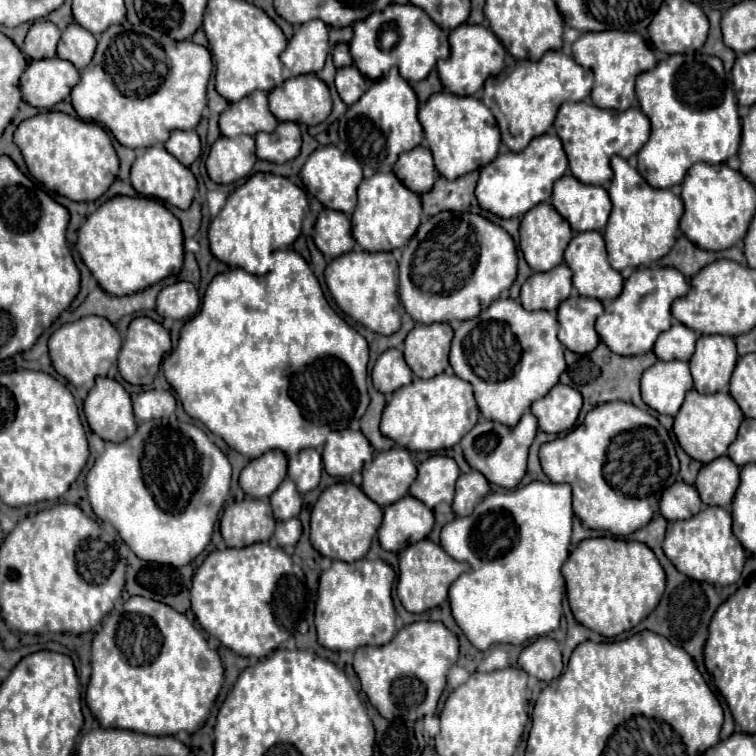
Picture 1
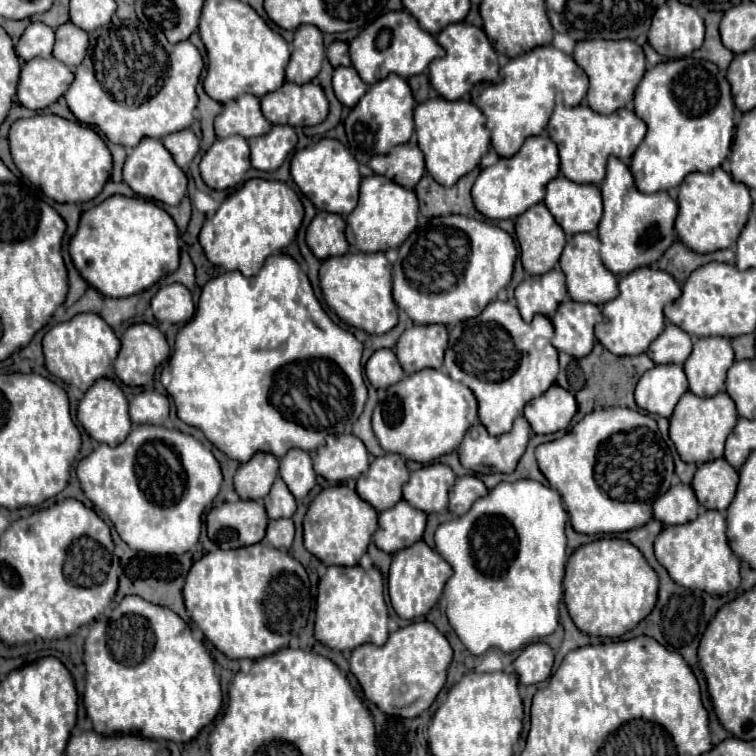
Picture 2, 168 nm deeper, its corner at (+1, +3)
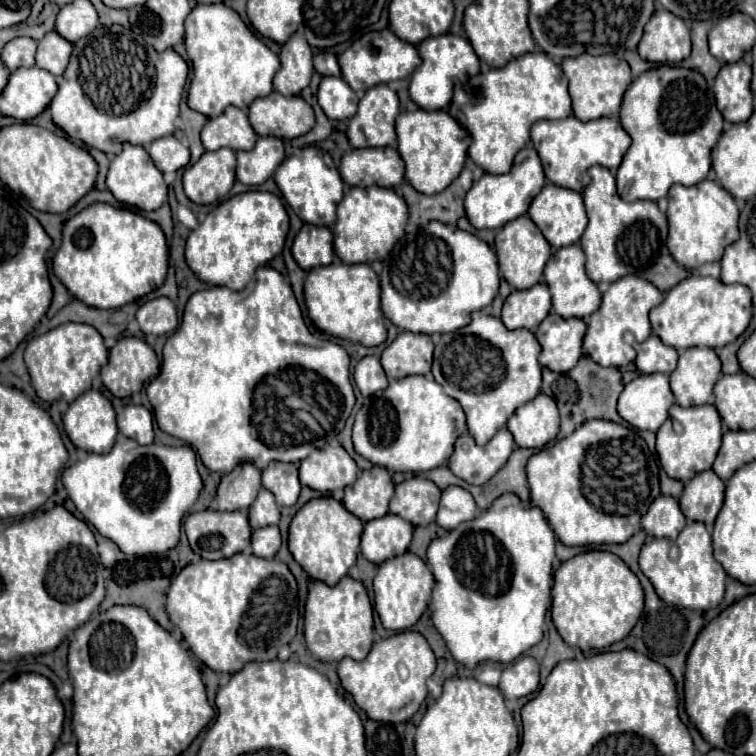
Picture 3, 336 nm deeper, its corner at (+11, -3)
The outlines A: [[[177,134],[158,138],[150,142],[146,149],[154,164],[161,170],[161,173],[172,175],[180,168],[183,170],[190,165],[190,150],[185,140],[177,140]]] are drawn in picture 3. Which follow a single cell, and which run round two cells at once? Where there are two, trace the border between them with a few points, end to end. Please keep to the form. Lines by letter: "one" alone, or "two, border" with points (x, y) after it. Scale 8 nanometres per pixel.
A: one

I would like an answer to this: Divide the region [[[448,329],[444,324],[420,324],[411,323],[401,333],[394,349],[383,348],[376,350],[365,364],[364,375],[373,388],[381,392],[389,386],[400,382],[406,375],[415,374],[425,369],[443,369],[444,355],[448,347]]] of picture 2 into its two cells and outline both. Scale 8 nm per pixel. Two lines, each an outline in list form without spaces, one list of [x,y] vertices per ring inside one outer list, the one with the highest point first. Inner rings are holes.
[[[411,323],[401,333],[394,351],[406,375],[425,369],[443,369],[448,347],[448,329],[444,324],[422,326]]]
[[[394,349],[376,350],[365,364],[364,375],[373,388],[381,392],[406,376]]]

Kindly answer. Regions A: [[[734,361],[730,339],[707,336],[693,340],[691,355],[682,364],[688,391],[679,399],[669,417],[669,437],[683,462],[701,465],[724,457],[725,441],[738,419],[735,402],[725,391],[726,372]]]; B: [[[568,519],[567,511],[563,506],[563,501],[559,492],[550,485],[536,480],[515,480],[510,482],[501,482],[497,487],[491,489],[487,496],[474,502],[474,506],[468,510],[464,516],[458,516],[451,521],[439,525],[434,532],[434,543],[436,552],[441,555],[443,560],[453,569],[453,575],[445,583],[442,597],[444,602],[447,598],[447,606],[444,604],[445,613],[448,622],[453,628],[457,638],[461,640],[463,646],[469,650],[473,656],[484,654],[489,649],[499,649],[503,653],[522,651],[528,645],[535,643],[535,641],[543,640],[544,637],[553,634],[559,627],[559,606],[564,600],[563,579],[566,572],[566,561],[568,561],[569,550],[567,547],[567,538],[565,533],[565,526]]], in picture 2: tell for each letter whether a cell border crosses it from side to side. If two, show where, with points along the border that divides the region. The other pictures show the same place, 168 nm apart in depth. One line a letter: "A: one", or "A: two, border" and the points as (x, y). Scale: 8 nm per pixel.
A: two, border (688, 391), (700, 396), (710, 396), (724, 391)
B: one

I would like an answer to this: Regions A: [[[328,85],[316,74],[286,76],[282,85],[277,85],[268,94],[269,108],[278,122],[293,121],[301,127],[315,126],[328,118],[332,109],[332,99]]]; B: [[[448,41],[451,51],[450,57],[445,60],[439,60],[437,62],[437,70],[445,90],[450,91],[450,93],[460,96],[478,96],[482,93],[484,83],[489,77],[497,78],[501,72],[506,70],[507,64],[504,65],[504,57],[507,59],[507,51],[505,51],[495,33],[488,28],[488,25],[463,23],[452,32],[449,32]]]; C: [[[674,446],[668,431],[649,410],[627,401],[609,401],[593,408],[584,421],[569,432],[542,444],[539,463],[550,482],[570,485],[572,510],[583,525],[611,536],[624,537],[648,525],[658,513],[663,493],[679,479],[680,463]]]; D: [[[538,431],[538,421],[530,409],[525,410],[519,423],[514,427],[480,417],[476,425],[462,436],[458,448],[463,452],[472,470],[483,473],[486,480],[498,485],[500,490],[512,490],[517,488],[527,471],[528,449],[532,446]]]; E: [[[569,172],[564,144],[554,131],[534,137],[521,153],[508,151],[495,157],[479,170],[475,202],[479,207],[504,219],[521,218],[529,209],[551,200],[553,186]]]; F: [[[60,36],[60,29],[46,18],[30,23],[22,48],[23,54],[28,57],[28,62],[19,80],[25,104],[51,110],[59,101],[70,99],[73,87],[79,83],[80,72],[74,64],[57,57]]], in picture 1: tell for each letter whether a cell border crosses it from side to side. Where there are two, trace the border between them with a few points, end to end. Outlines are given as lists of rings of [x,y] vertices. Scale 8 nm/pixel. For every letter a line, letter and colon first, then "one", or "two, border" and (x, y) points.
A: one
B: one
C: one
D: one
E: one
F: two, border (56, 56), (43, 59), (28, 59)

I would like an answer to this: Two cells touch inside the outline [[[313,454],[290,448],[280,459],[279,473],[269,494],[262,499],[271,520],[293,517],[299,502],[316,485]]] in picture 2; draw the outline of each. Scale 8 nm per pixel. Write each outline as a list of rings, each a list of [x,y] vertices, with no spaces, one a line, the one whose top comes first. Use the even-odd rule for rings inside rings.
[[[290,448],[280,459],[278,477],[287,484],[297,502],[307,497],[316,485],[312,457],[313,454],[299,448]]]
[[[277,477],[269,494],[262,499],[262,503],[265,506],[267,517],[271,520],[291,519],[299,505],[287,488],[287,484],[280,477]]]

